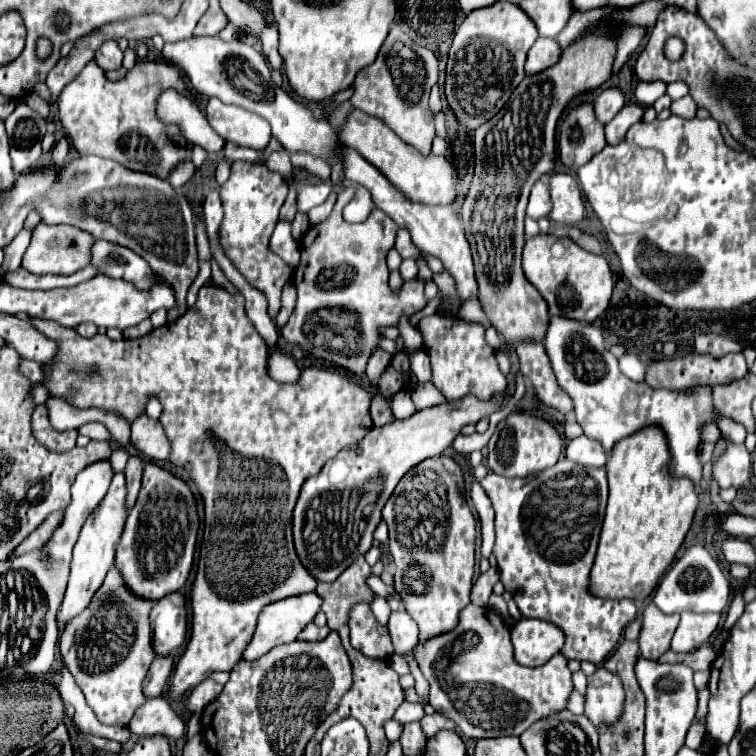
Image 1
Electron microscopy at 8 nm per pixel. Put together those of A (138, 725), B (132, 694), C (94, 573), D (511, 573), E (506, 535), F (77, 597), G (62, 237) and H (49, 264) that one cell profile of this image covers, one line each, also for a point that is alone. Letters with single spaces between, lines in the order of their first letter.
A
B
C F
D E
G H

